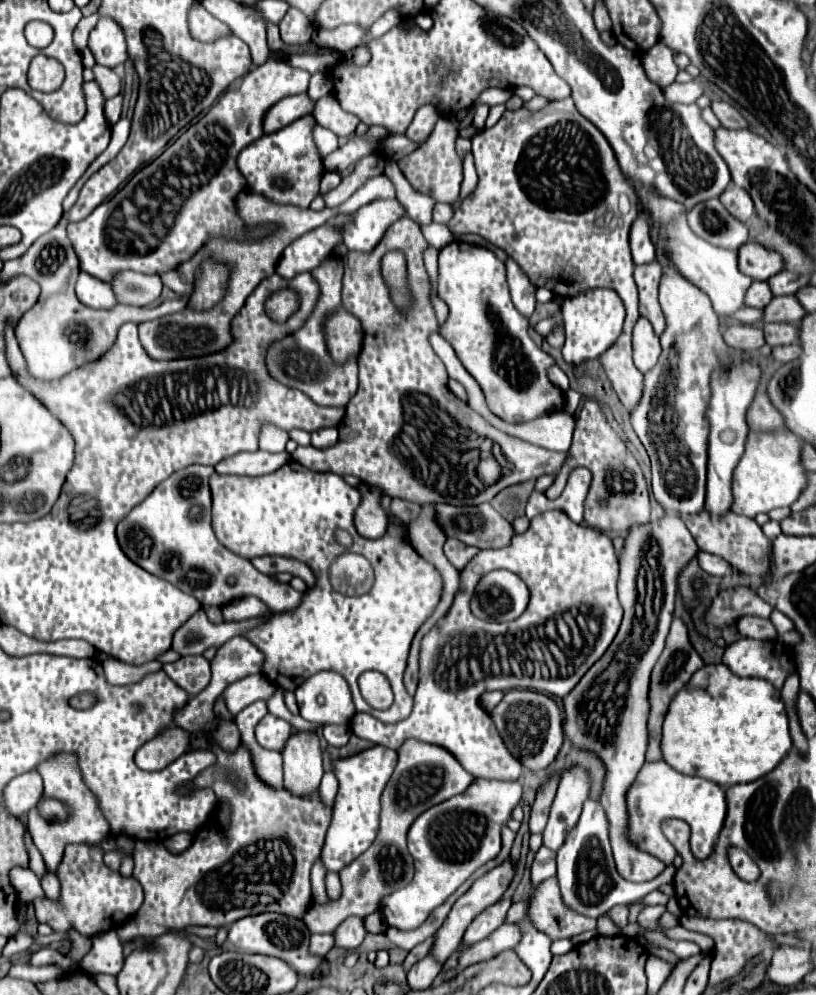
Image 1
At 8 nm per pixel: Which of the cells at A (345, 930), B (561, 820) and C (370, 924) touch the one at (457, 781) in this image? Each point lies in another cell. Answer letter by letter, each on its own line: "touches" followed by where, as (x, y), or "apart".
A: touches (357, 916)
B: apart
C: touches (370, 913)

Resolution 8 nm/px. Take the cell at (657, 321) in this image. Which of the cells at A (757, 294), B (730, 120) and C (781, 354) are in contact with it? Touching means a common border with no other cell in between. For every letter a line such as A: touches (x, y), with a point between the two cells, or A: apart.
A: apart
B: apart
C: apart

